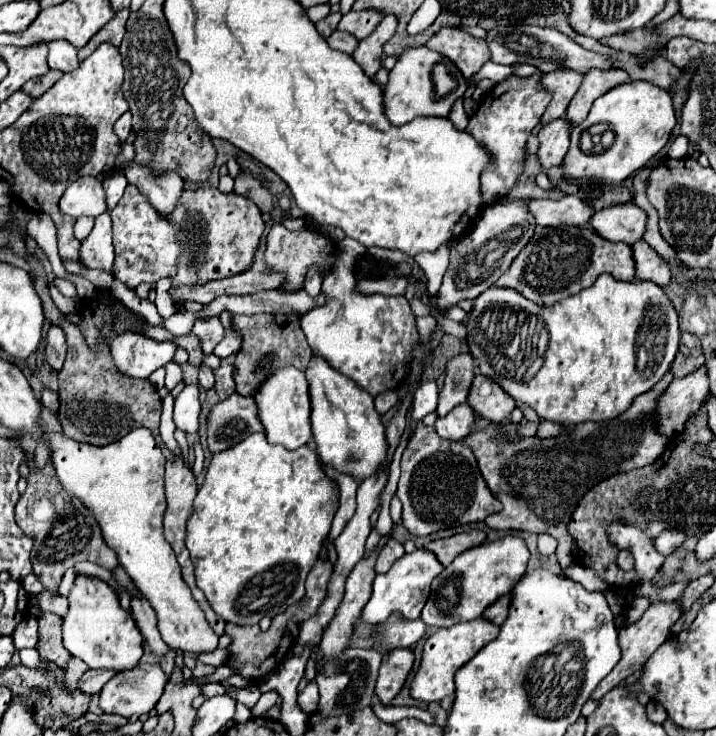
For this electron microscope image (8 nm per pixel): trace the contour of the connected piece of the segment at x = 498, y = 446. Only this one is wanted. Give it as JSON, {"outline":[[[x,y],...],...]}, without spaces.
{"outline":[[[667,372],[653,390],[637,396],[633,406],[621,416],[607,420],[605,424],[585,422],[575,426],[575,430],[569,434],[561,434],[561,438],[523,438],[509,442],[499,438],[493,426],[465,436],[463,444],[473,450],[489,490],[503,504],[503,510],[499,514],[491,514],[485,524],[493,530],[513,528],[553,536],[559,542],[557,560],[561,568],[567,568],[573,560],[573,540],[567,532],[567,524],[583,494],[599,484],[601,478],[653,464],[667,448],[667,438],[655,430],[653,412],[657,398],[663,394],[671,380],[673,374]]]}

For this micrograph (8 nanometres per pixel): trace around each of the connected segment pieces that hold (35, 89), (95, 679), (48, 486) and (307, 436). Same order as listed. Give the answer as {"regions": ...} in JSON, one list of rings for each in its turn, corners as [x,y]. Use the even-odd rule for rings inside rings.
{"regions":[[[[49,70],[43,78],[35,78],[35,80],[29,80],[21,90],[25,92],[25,94],[29,94],[31,98],[39,98],[41,94],[45,94],[59,78],[63,76],[63,72],[59,72],[59,70]]],[[[89,669],[80,678],[78,687],[87,694],[97,694],[115,674],[117,674],[115,670]]],[[[47,462],[39,470],[29,472],[27,490],[19,498],[15,508],[15,520],[19,528],[35,542],[31,550],[33,574],[51,594],[55,594],[57,584],[61,582],[65,570],[71,568],[77,560],[89,560],[107,570],[113,570],[119,564],[117,554],[105,544],[101,528],[95,522],[89,508],[81,500],[65,494],[65,490],[59,486],[51,462]]],[[[291,366],[275,370],[257,388],[255,402],[257,402],[257,416],[261,418],[261,424],[263,424],[263,432],[271,444],[281,444],[287,450],[297,450],[299,446],[311,440],[309,388],[307,388],[305,374],[301,370],[291,368]]]]}

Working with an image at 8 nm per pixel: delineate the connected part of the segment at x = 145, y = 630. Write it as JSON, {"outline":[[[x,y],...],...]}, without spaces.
{"outline":[[[133,594],[131,596],[131,614],[133,614],[141,634],[145,636],[149,648],[159,656],[165,654],[169,650],[169,646],[163,642],[163,638],[159,634],[157,616],[155,616],[155,610],[151,608],[151,604],[145,598],[135,598],[135,594]]]}

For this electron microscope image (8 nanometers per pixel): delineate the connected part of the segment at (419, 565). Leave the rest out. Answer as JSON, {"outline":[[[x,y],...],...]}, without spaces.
{"outline":[[[417,548],[413,554],[401,556],[387,574],[377,574],[373,580],[373,592],[369,602],[361,612],[361,622],[369,626],[379,626],[389,620],[393,612],[401,614],[405,620],[415,620],[421,616],[421,610],[429,596],[429,586],[437,574],[441,574],[443,566],[437,562],[435,554],[429,554],[423,548]]]}

